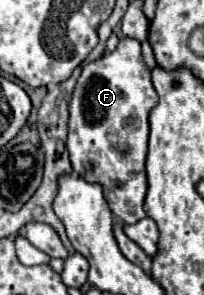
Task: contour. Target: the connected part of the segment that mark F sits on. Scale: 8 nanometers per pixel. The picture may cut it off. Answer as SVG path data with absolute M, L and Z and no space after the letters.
M129 37L121 39L115 51L105 51L97 61L83 65L69 101L67 151L73 171L89 183L99 183L113 215L129 225L147 217L143 211L147 193L147 115L157 101L151 69L141 57L141 45Z

